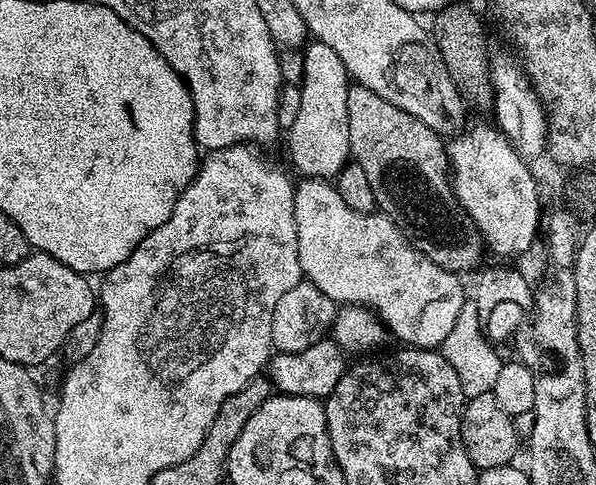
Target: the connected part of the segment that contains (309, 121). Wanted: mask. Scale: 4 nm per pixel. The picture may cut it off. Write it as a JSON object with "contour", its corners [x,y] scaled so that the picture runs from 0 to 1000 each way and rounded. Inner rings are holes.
{"contour":[[[523,85],[508,107],[510,157],[503,175],[502,233],[482,270],[485,318],[510,365],[560,369],[587,328],[587,256],[582,249],[582,190],[589,163],[581,134],[555,99]]]}

